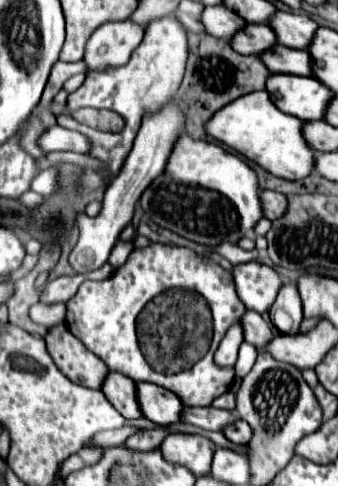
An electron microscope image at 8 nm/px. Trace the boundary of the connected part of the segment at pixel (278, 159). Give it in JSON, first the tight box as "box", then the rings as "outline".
{"box":[206,90,316,180],"outline":[[[262,90],[236,98],[224,110],[216,112],[210,124],[206,124],[206,132],[268,170],[272,176],[284,180],[302,180],[314,172],[316,164],[316,150],[304,140],[302,124],[302,120],[280,112],[272,102],[270,94]]]}

